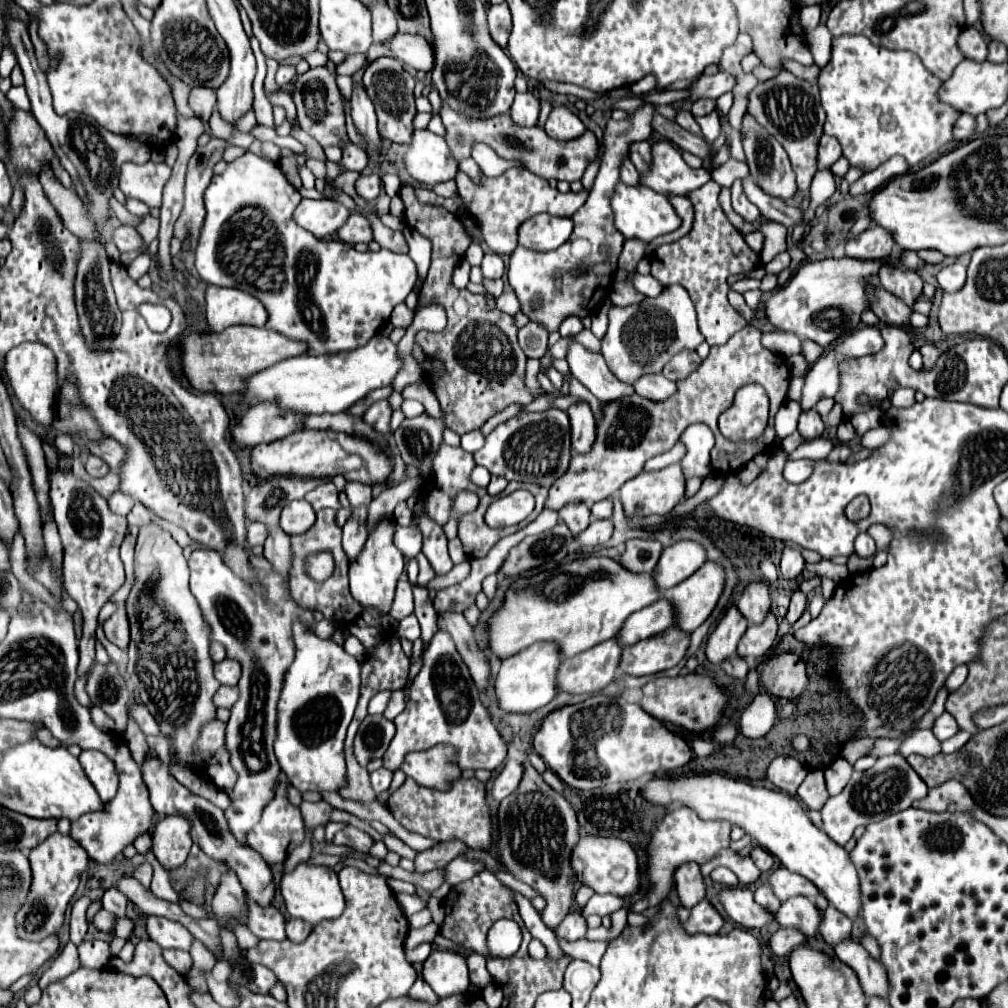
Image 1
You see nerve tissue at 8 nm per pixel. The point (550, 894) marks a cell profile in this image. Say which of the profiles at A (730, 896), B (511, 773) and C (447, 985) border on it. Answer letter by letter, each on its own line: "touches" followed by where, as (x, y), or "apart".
A: apart
B: touches (518, 784)
C: apart

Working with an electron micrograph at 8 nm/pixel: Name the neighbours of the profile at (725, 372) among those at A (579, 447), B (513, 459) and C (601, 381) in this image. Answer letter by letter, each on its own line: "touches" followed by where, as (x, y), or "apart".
A: touches (592, 444)
B: touches (564, 472)
C: touches (618, 398)

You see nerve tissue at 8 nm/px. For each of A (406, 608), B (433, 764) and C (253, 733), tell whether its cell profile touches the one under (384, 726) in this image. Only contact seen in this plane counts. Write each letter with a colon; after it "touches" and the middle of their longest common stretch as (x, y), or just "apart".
A: apart
B: apart
C: apart

